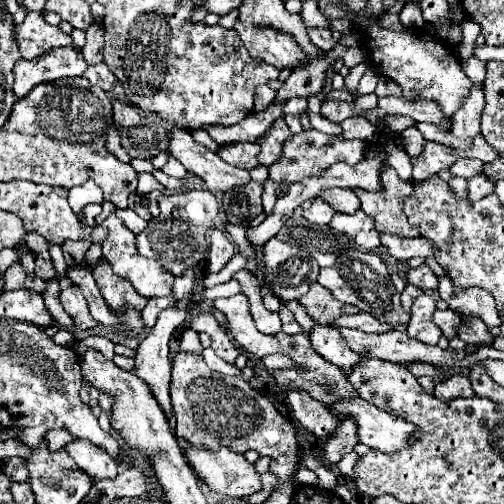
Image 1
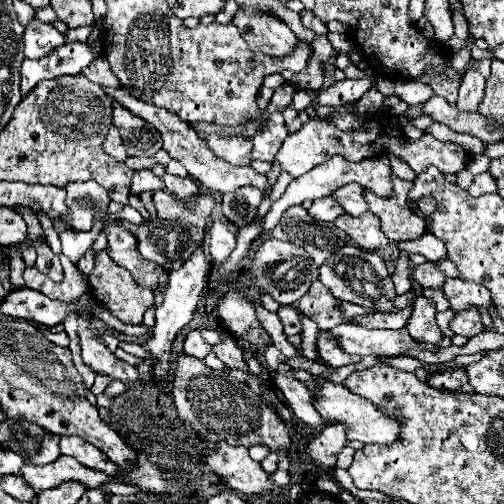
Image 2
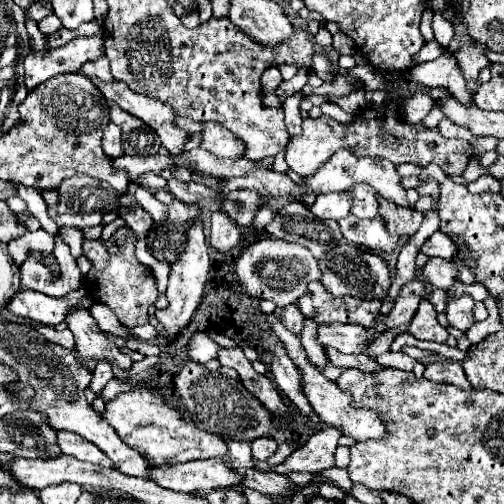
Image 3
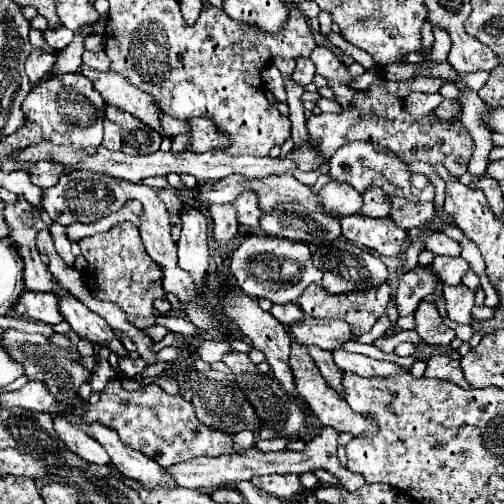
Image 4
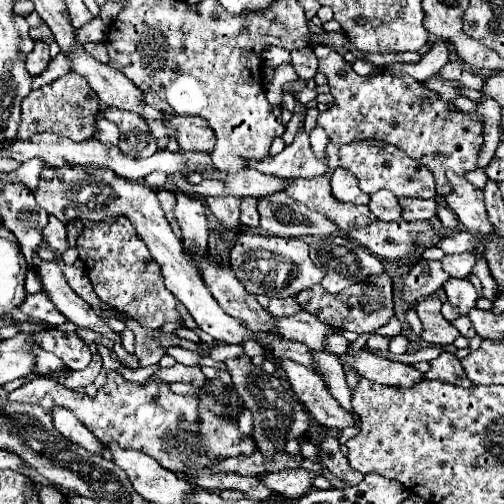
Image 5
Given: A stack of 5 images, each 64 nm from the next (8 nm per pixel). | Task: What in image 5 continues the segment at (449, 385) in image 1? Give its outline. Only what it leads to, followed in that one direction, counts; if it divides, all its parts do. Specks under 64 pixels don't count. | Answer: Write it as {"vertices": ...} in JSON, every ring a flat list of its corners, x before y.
{"vertices":[[442,352,438,358,434,358,430,362,430,370,424,376,428,380,442,380,442,382,450,382,462,388,470,388,470,380,466,378,460,360,448,352]]}

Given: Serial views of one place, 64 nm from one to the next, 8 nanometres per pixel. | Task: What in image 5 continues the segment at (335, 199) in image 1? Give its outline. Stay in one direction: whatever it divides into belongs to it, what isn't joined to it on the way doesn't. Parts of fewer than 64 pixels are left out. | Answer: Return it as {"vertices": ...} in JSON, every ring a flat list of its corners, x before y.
{"vertices":[[384,190,374,192,370,196,368,208,378,220,384,220,384,222,400,218,400,206,398,206,398,200,392,192,384,192]]}

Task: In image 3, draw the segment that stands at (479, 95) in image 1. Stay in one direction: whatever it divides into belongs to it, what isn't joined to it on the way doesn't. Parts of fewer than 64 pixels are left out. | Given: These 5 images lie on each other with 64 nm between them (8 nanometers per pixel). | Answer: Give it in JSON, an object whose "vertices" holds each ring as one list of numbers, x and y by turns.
{"vertices":[[474,44,474,46,462,46,454,58,458,60,462,72,464,72,464,78,466,78,466,88,470,92,470,98,474,98,474,94,478,92,478,74,484,66,488,66,488,58,484,56,484,50,486,46,482,44]]}

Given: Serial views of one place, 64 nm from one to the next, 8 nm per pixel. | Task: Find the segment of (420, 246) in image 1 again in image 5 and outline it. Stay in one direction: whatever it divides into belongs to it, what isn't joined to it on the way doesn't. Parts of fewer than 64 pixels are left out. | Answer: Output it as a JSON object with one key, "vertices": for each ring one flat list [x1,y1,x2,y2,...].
{"vertices":[[456,232,456,236,454,234,444,236,444,240,436,244,436,248,440,248,444,254,462,254,462,252,476,250,478,246,480,246,480,238,470,232]]}

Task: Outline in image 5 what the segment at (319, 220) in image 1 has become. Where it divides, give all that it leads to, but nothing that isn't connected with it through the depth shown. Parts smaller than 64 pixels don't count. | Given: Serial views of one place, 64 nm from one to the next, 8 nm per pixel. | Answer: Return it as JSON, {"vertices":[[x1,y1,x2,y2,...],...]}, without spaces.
{"vertices":[[336,168,332,180,330,180,330,186,332,186,332,198,340,200,340,202,350,202,350,204,368,204,368,194,364,194,360,188,358,188,358,182,356,178,342,170,342,168]]}

